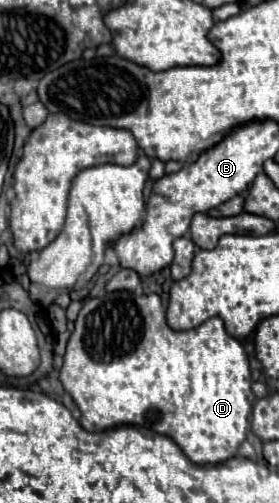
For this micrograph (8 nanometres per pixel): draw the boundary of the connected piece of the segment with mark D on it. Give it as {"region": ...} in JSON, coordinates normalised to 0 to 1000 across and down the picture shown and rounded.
{"region":[[[405,579],[405,583],[362,583],[355,590],[319,594],[297,614],[283,618],[276,634],[269,634],[269,654],[240,678],[240,698],[233,698],[233,722],[219,734],[219,761],[226,773],[262,789],[262,797],[276,801],[276,809],[290,819],[287,845],[312,857],[348,859],[391,849],[419,849],[419,845],[484,845],[484,849],[520,849],[541,853],[556,861],[599,865],[613,869],[649,897],[713,924],[763,924],[763,920],[792,920],[806,913],[828,913],[849,905],[849,889],[878,877],[885,857],[892,857],[892,829],[900,829],[900,813],[907,813],[907,781],[900,781],[900,734],[892,734],[892,714],[871,698],[871,690],[857,686],[849,674],[835,674],[806,650],[799,638],[785,630],[742,634],[735,642],[720,642],[713,650],[685,654],[685,658],[620,658],[599,638],[591,638],[591,614],[577,602],[577,590],[563,583],[534,583],[534,586],[477,586],[462,579]]]}

